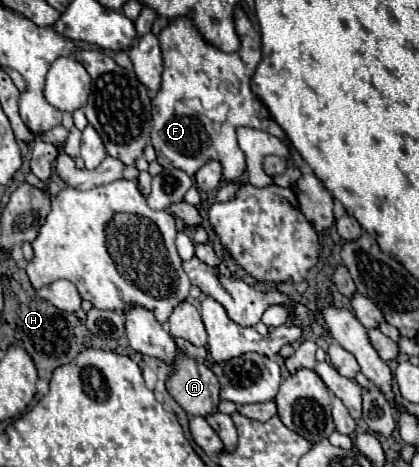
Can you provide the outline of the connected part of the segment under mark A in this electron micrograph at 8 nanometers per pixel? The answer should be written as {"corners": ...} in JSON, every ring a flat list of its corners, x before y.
{"corners":[[183,351,171,363,171,373,165,381,169,395,187,411,187,415,205,417,217,411,219,381,205,363,189,359]]}

